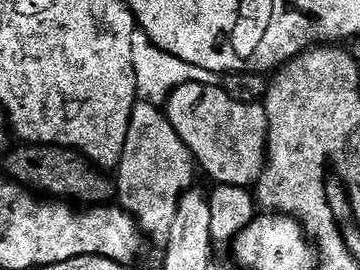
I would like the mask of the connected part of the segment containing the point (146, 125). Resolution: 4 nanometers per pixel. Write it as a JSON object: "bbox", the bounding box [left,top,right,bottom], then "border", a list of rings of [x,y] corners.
{"bbox":[116,102,196,244],"border":[[[135,102],[132,120],[128,124],[128,136],[124,140],[124,152],[116,167],[118,173],[116,202],[122,209],[127,210],[139,227],[149,237],[151,234],[158,244],[165,243],[169,238],[180,200],[185,196],[186,191],[195,185],[194,170],[196,174],[196,161],[193,154],[184,144],[184,140],[180,140],[176,128],[172,128],[165,113],[151,102]]]}

